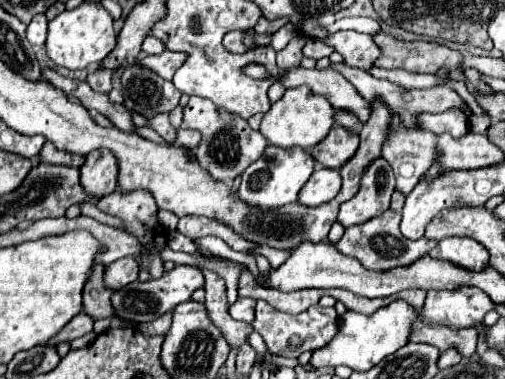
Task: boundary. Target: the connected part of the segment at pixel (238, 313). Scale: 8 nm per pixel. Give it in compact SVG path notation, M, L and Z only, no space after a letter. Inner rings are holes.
M238 298L232 306L230 306L230 316L234 320L242 320L242 322L252 322L255 318L256 300L252 298Z

